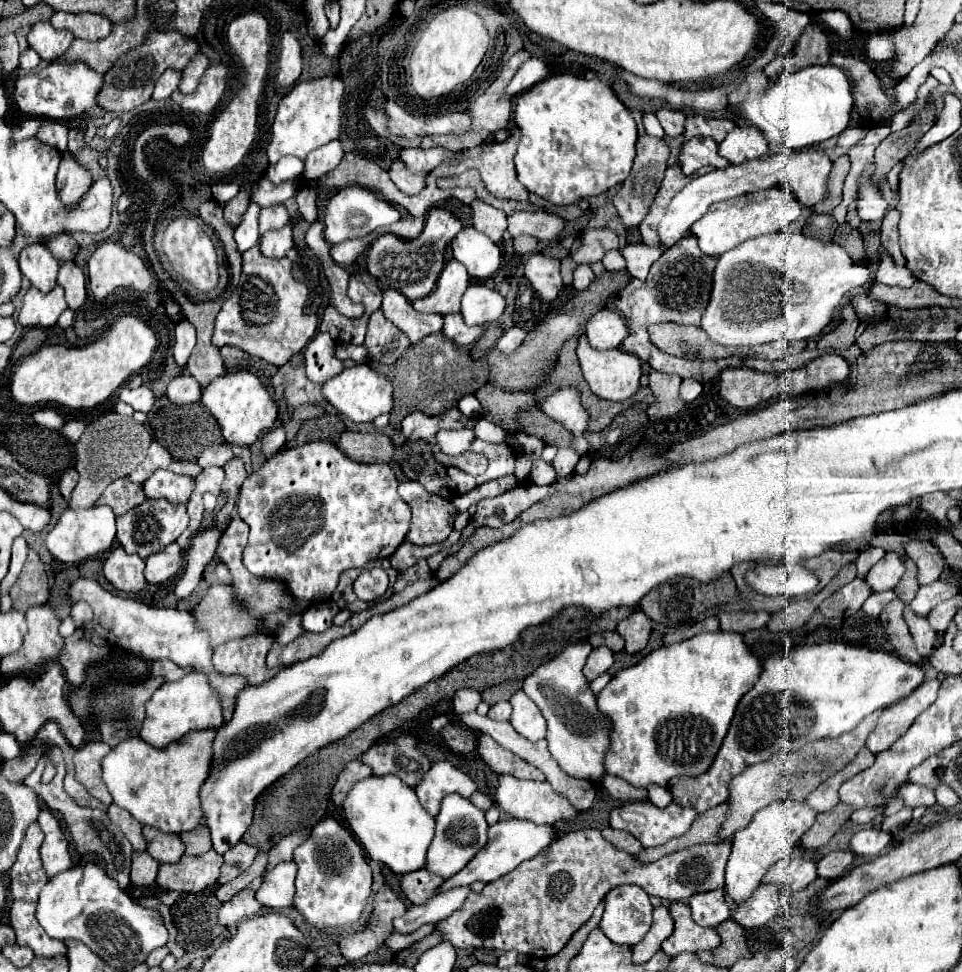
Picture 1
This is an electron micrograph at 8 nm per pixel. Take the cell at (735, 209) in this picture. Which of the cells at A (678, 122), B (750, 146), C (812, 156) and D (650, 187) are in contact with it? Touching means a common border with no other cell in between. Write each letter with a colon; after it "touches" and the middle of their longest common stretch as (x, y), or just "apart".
A: apart
B: apart
C: touches (746, 194)
D: apart

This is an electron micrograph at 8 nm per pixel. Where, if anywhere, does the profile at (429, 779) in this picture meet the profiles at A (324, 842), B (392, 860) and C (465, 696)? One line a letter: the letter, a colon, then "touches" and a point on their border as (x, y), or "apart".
A: apart
B: touches (421, 805)
C: apart

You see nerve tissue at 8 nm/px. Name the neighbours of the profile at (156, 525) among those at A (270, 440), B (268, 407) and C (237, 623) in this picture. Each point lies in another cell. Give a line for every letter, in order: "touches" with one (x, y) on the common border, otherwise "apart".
A: apart
B: apart
C: apart

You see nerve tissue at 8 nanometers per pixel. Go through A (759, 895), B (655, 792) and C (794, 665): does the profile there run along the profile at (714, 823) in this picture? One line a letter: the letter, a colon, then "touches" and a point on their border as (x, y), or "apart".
A: apart
B: apart
C: touches (713, 807)

